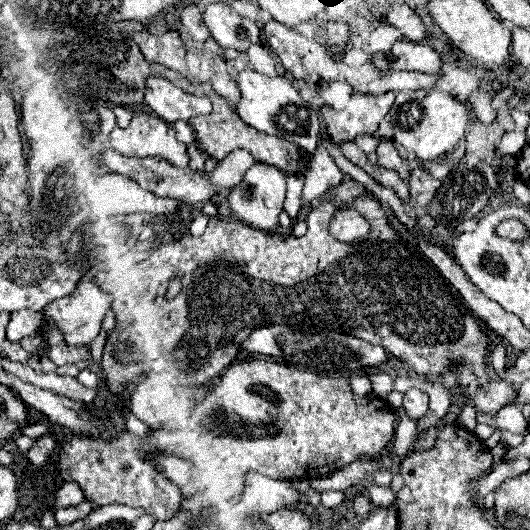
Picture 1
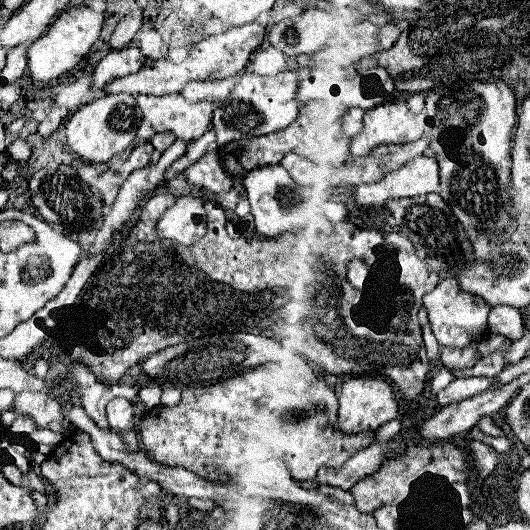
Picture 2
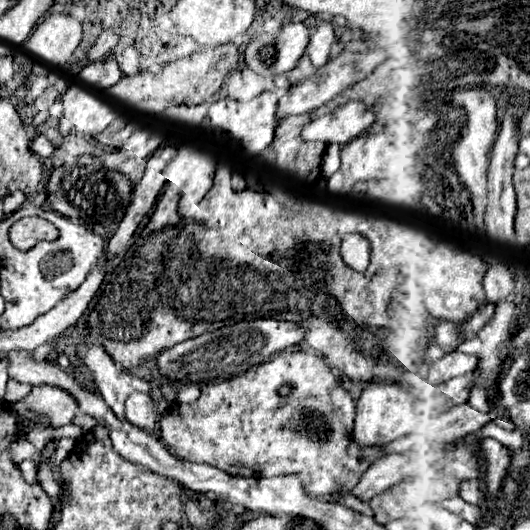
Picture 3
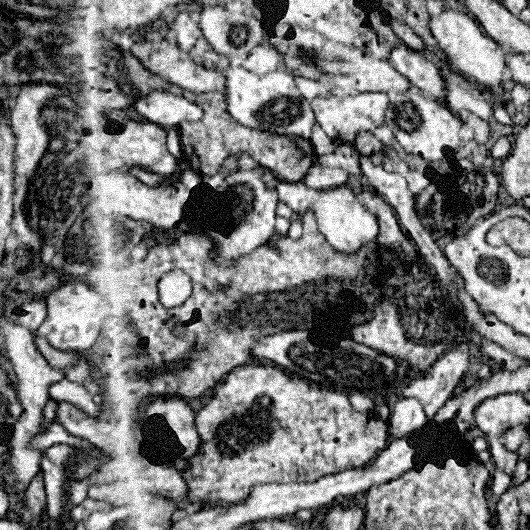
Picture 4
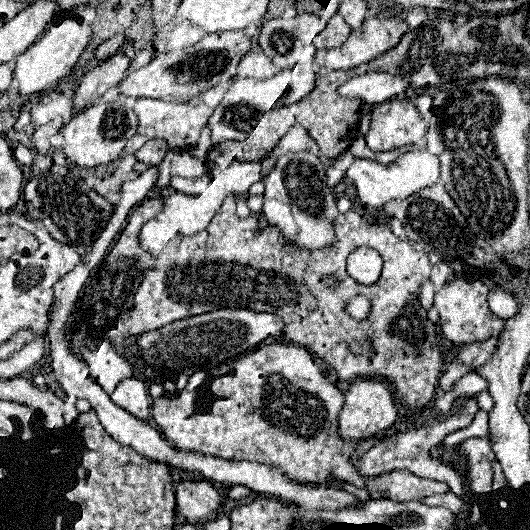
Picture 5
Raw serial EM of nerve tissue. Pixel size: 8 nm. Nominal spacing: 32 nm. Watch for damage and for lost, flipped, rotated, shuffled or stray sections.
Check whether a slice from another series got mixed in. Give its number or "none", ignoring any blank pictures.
none

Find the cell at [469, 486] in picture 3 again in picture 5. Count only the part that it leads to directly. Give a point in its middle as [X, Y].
[410, 452]

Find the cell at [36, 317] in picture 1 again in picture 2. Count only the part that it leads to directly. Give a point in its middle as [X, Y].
[504, 320]

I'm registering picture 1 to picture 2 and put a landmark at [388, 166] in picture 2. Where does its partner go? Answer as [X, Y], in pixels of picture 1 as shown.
[150, 180]

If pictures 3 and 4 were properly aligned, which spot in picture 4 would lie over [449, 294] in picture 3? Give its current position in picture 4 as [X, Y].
[76, 327]

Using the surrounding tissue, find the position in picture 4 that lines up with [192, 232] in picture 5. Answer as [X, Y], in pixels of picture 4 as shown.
[346, 254]

